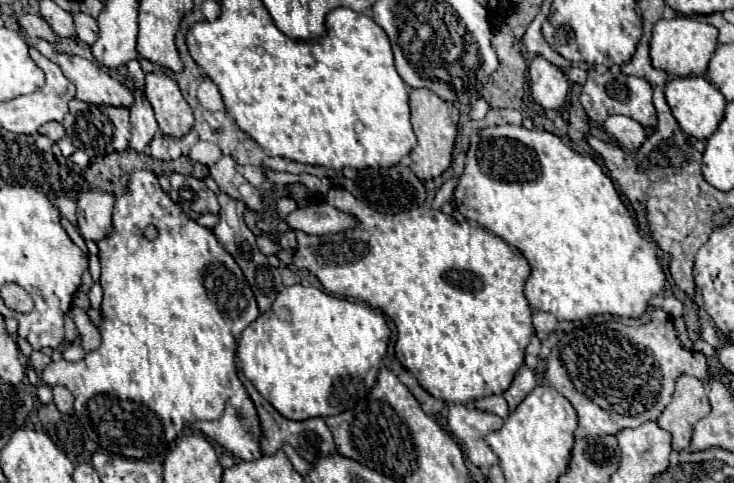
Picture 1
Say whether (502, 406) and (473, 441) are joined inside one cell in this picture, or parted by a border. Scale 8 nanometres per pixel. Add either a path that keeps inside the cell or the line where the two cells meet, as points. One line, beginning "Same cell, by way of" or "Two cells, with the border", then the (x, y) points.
Two cells, with the border (472, 403), (472, 405), (476, 409), (478, 409), (478, 411), (493, 413), (494, 415), (498, 415), (498, 417), (505, 418)

